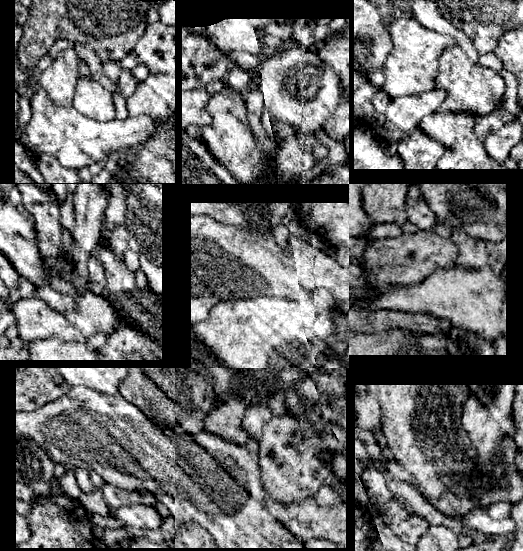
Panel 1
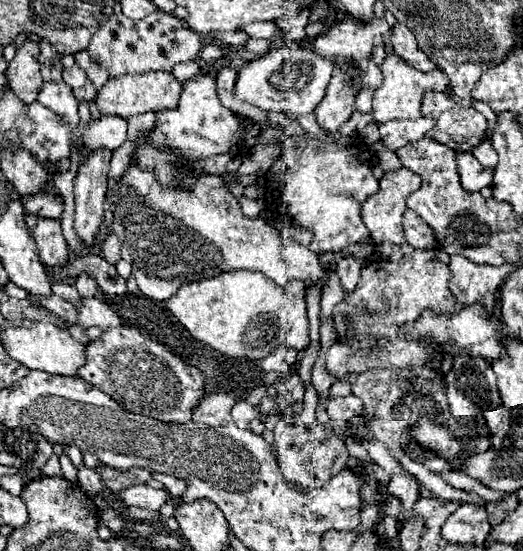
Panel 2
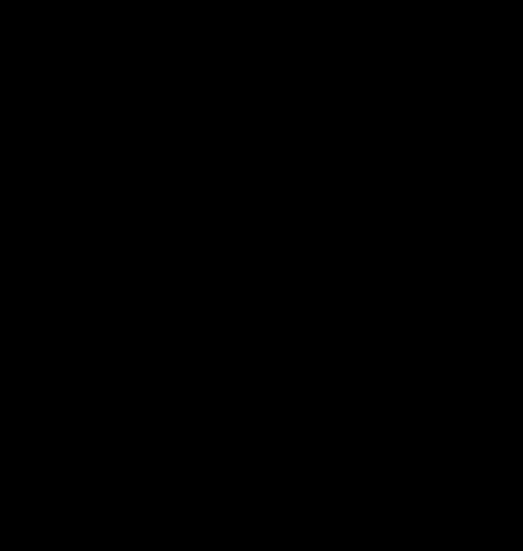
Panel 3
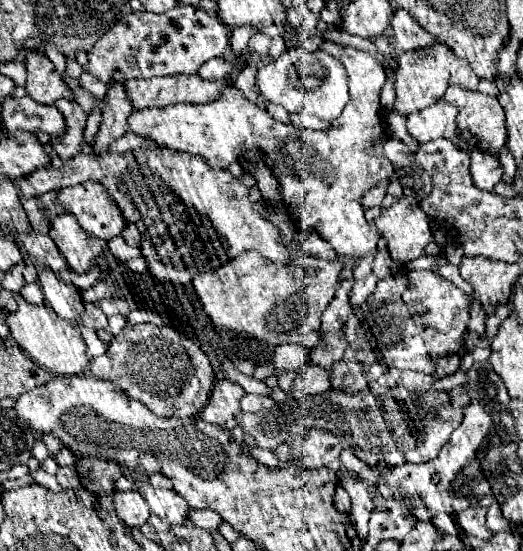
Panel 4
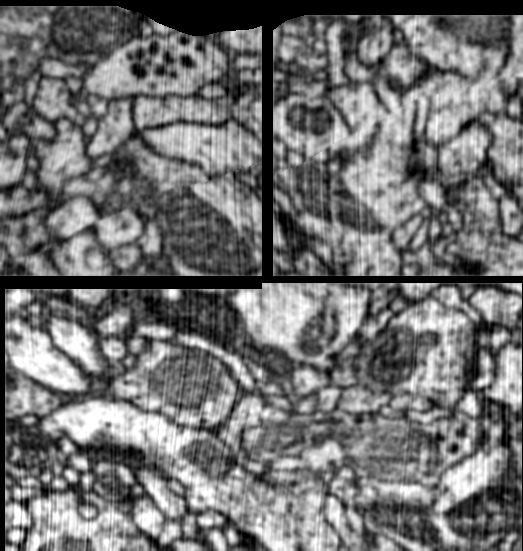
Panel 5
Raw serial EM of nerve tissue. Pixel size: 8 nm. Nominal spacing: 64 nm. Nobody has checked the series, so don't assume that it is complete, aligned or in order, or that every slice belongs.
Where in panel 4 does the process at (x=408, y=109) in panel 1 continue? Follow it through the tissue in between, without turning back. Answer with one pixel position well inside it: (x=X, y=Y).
(x=437, y=122)

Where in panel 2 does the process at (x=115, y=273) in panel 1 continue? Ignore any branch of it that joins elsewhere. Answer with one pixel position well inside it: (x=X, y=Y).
(x=109, y=280)

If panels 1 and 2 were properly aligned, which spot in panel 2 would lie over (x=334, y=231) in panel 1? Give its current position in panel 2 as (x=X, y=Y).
(x=305, y=212)

